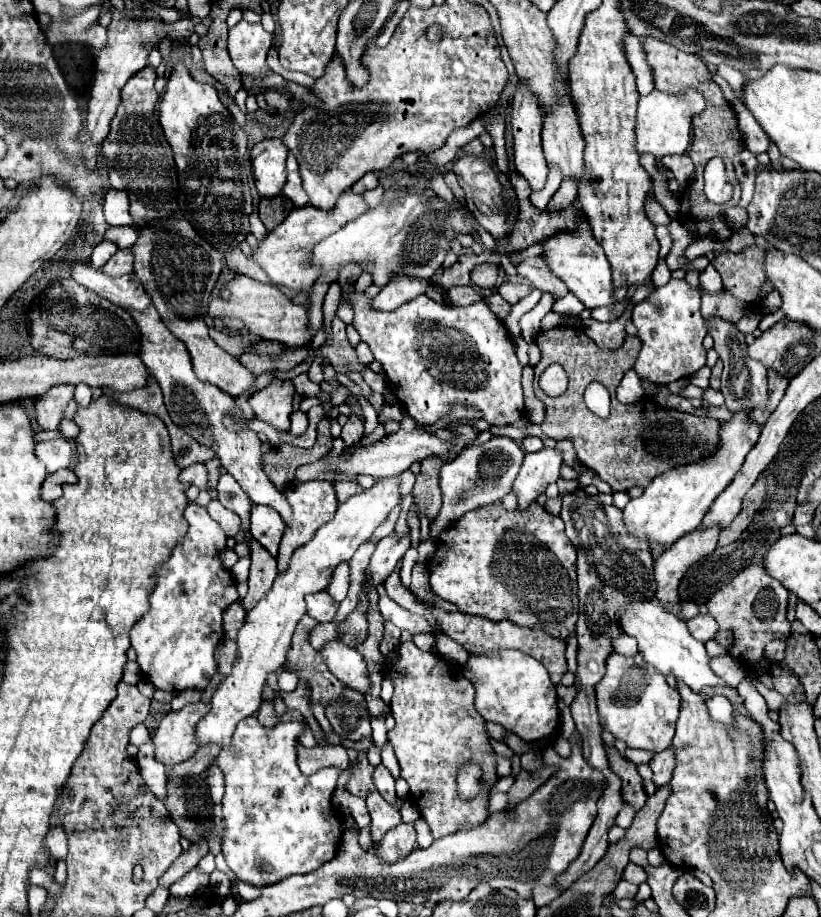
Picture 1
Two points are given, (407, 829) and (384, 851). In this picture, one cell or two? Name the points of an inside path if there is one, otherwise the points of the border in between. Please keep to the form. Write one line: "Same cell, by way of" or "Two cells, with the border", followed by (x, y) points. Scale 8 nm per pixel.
Same cell, by way of (385, 846)

